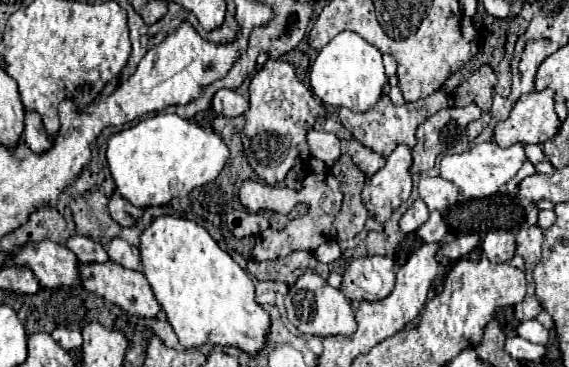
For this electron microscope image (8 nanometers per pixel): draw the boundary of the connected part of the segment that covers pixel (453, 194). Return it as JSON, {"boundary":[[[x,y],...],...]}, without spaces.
{"boundary":[[[422,177],[418,183],[418,193],[430,211],[444,211],[460,197],[454,183],[440,177]]]}

